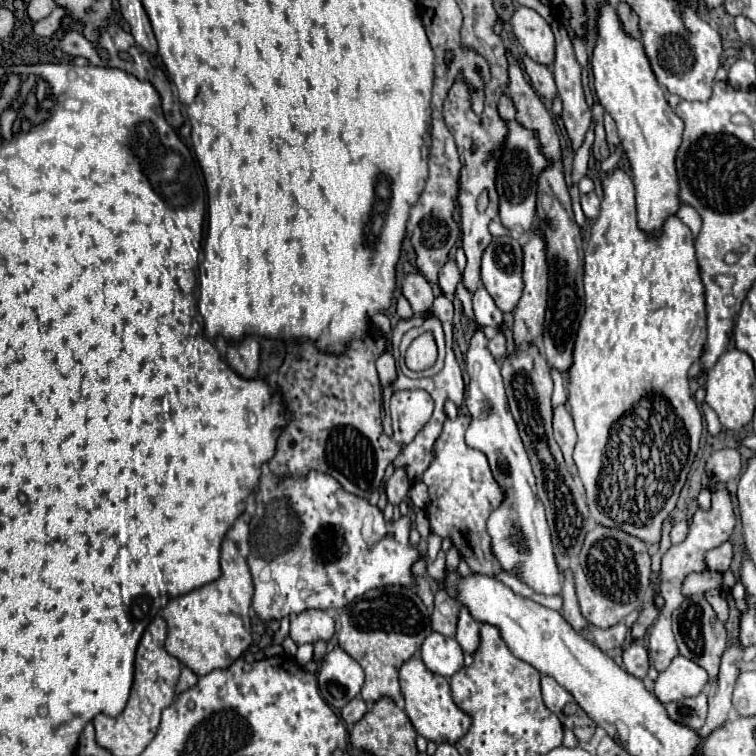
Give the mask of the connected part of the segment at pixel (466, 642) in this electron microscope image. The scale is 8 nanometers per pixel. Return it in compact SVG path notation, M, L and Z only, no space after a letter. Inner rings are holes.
M460 606L456 642L458 642L466 652L470 652L470 654L474 654L476 648L478 648L478 642L480 642L478 630L480 630L480 622L474 620L474 618L470 618L470 610L466 610L466 606Z

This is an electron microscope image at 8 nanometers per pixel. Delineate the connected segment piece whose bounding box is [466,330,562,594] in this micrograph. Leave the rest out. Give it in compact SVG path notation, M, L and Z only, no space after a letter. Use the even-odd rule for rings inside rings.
M476 330L466 354L466 370L470 376L466 406L472 414L472 422L466 430L466 444L486 454L496 482L506 492L502 506L496 508L488 518L488 534L492 536L492 552L502 564L502 570L518 576L534 592L560 594L562 574L554 560L550 528L546 524L544 506L536 494L534 472L524 452L516 422L508 408L508 400L504 394L502 376L500 376L500 364L492 358L486 344L488 340L484 338L484 334Z

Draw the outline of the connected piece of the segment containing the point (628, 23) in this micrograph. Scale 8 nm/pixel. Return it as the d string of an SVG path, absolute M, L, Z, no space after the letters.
M618 4L616 6L616 12L618 12L618 18L622 22L622 28L628 36L640 40L640 30L638 30L638 16L630 10L628 4Z

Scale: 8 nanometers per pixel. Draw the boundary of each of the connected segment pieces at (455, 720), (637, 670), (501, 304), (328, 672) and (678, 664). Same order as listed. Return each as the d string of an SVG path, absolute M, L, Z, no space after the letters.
M410 658L408 662L402 664L400 688L402 688L404 700L406 700L406 714L412 722L412 726L416 728L416 732L420 736L424 736L426 740L432 740L436 744L442 744L442 742L454 744L470 728L470 714L466 714L464 710L460 710L454 704L448 680L430 672L420 658Z
M632 642L626 650L624 650L624 668L628 674L636 676L636 678L644 678L648 672L648 652L642 644Z
M512 236L490 242L482 256L482 284L502 312L512 312L522 296L522 248Z
M338 646L322 658L318 670L318 686L328 706L340 710L360 694L362 684L364 670Z
M678 654L672 660L672 664L658 674L654 694L662 704L666 704L688 696L698 696L706 682L708 682L706 670L700 668L696 662Z

